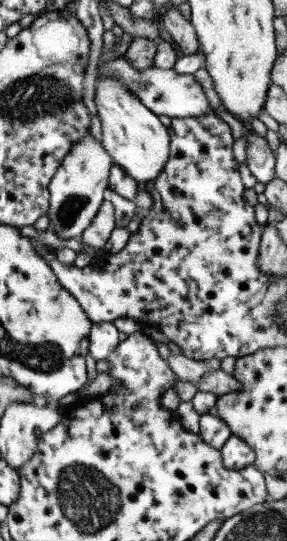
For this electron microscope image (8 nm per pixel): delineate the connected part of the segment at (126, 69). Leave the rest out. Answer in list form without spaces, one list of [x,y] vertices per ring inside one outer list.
[[[121,55],[112,57],[109,61],[103,61],[101,68],[97,73],[97,81],[105,80],[105,78],[113,78],[121,84],[125,84],[125,88],[129,88],[129,92],[133,92],[143,104],[154,112],[157,116],[169,116],[169,118],[187,118],[190,116],[203,116],[212,112],[212,108],[207,100],[207,94],[203,92],[201,84],[195,80],[192,74],[179,74],[175,69],[161,69],[159,67],[151,67],[145,70],[135,69],[127,57]]]

